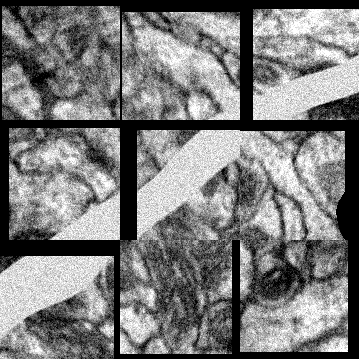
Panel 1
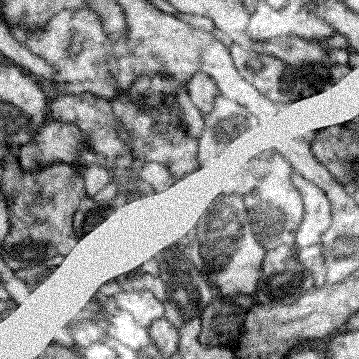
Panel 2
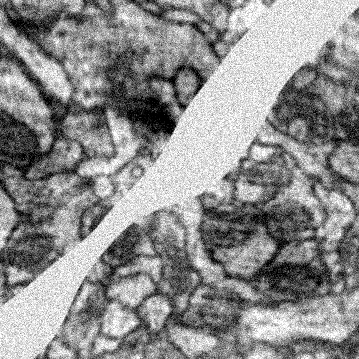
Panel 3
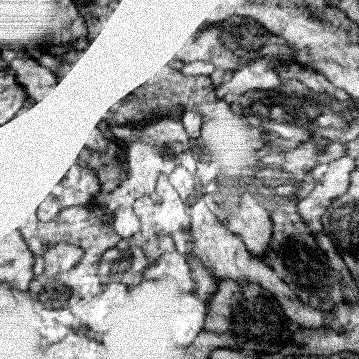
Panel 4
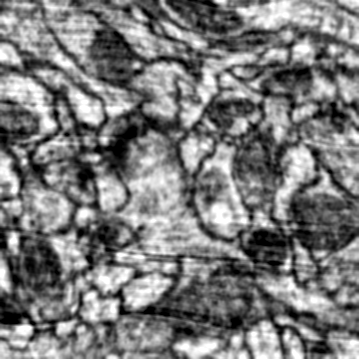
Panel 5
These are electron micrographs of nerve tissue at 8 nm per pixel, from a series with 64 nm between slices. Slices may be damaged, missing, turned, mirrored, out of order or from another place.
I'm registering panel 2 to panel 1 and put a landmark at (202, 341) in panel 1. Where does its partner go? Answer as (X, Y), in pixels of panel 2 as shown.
(205, 338)

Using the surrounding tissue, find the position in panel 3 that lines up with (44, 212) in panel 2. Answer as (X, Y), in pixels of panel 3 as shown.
(49, 206)

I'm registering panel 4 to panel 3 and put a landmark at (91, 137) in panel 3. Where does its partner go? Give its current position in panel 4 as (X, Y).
(110, 167)

